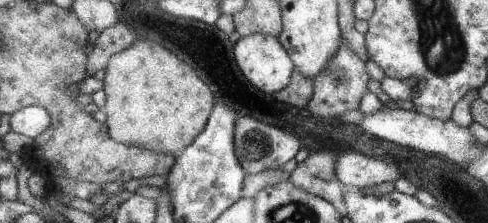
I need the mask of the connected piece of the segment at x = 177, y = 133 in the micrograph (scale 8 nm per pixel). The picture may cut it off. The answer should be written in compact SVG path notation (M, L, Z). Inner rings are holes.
M137 38L129 48L112 54L104 69L102 90L106 99L102 109L108 135L114 141L176 156L204 130L214 94L169 50Z

